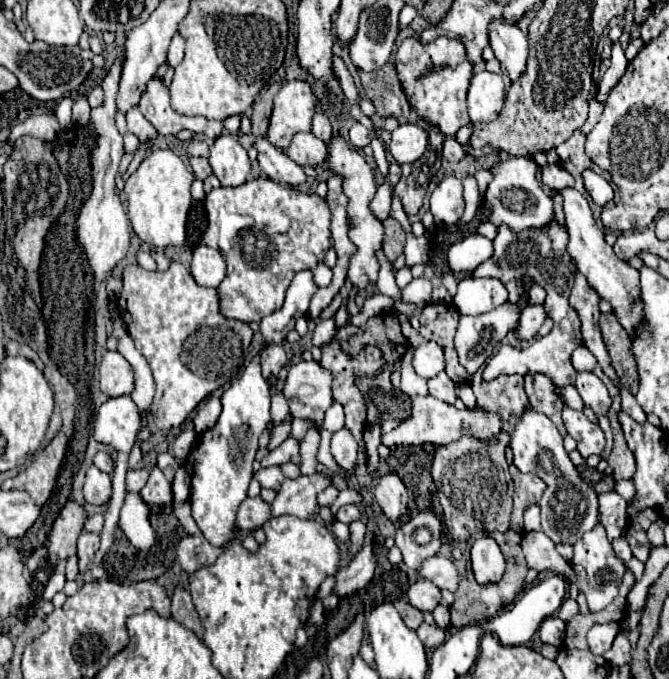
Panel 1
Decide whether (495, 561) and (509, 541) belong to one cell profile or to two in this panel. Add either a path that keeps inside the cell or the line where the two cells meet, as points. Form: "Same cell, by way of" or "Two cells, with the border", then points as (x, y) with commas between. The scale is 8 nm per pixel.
Two cells, with the border (491, 536), (495, 538), (495, 540), (499, 543), (499, 546), (501, 547), (503, 554), (505, 555), (505, 572)

